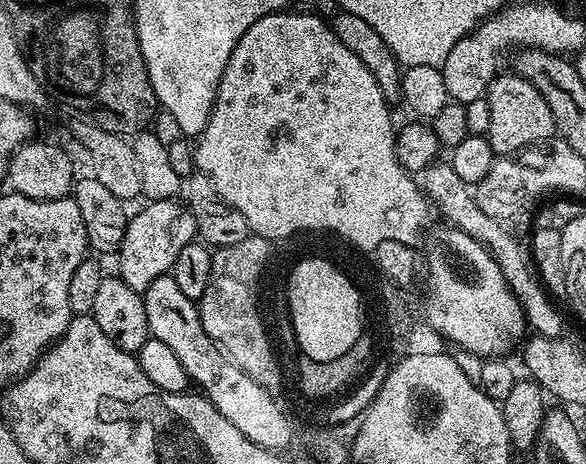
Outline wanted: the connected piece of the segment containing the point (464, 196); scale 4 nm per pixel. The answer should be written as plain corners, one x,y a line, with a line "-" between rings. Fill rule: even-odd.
436,161
422,173
422,188
433,206
442,213
452,227
468,233
474,240
480,241
486,246
493,258
500,265
505,280
521,303
522,311
525,313
527,326
539,336
559,337
563,334
562,317
554,307
549,297
544,293
539,283
534,279
533,270
529,258
513,235
506,231
499,220
488,217
479,205
475,203
474,194
464,181
457,176
456,171
450,164
444,161
-
534,277
534,278
533,278

